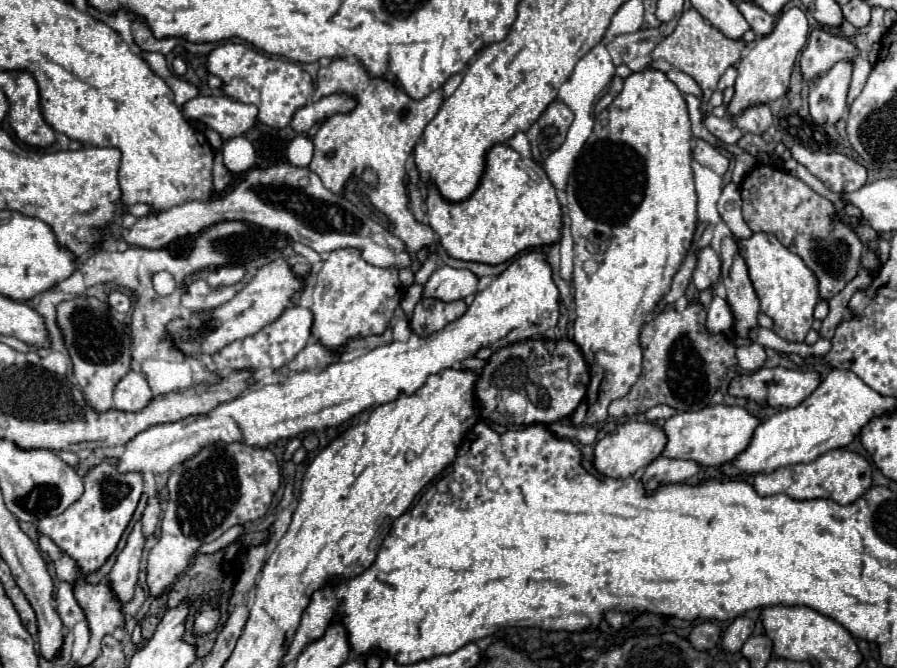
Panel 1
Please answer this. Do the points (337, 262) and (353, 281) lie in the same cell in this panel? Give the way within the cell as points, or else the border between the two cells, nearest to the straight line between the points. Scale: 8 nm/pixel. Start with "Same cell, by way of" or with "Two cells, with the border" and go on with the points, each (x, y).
Same cell, by way of (340, 274)

